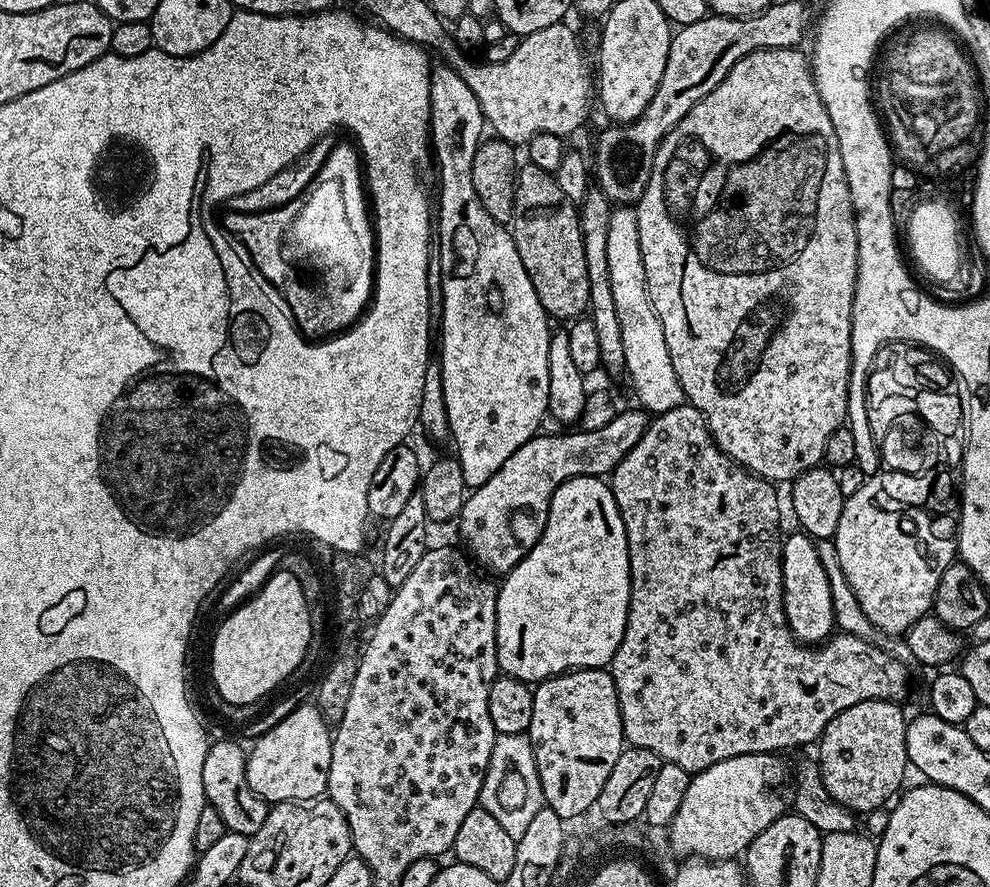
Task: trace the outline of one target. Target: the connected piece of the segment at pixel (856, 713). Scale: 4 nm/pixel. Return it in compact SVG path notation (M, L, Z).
M895 700L858 702L839 712L820 735L818 767L822 782L828 793L854 814L887 805L901 791L900 783L910 772L906 754L909 721L900 707Z

